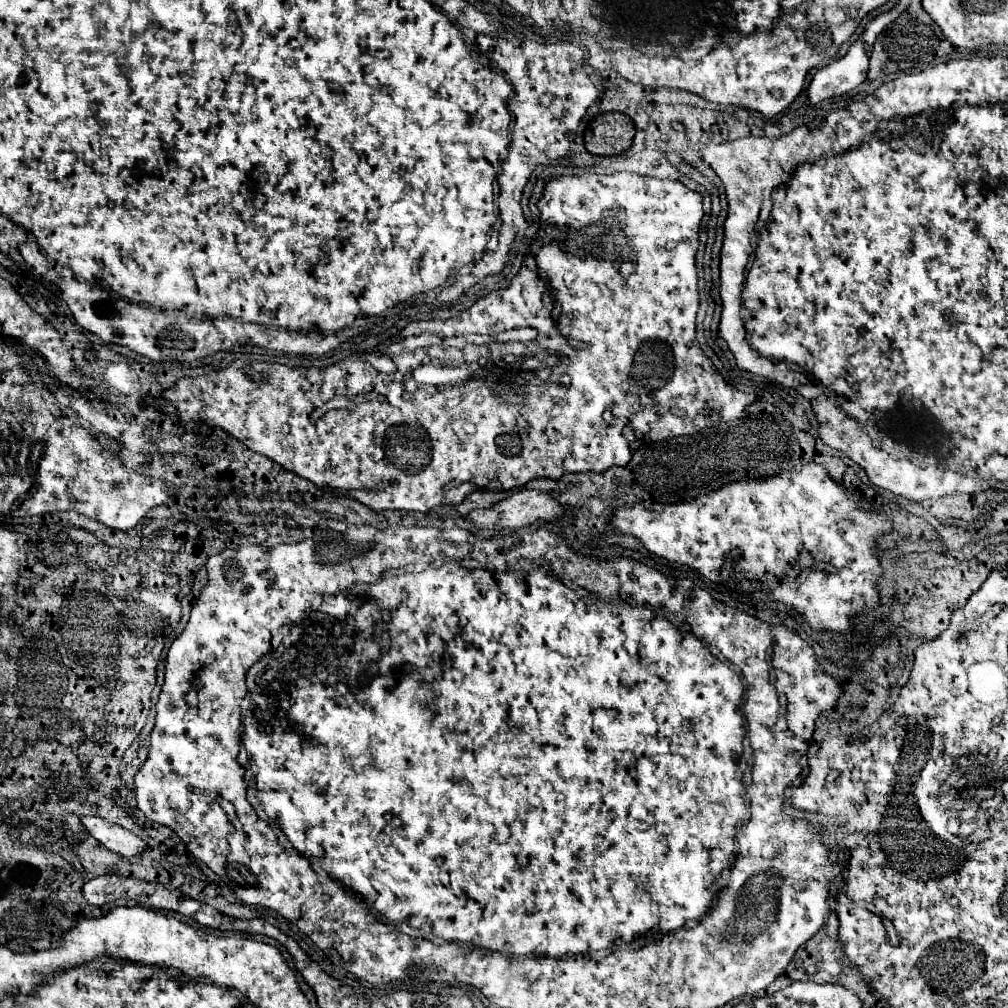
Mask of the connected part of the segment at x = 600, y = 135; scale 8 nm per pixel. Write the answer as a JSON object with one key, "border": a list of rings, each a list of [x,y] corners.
{"border":[[[603,113],[585,129],[585,147],[593,155],[619,155],[627,151],[635,137],[633,121],[623,113]]]}

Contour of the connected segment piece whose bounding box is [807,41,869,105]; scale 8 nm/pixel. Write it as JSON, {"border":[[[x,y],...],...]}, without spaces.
{"border":[[[855,41],[847,55],[833,61],[831,65],[819,69],[809,85],[809,103],[815,105],[823,99],[843,95],[849,89],[855,89],[867,79],[869,55],[863,41]]]}

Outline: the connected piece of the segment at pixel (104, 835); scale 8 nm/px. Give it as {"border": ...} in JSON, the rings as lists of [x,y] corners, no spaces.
{"border":[[[81,817],[81,823],[101,845],[105,845],[113,853],[119,853],[123,857],[133,857],[145,851],[145,841],[133,835],[131,831],[123,829],[121,825],[109,823],[101,817]]]}

